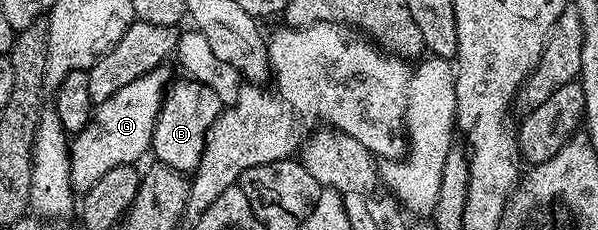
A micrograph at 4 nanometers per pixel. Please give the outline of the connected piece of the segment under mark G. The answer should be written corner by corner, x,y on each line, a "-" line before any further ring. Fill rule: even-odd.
163,65
144,73
144,77
136,77
136,81
124,85
120,93
114,93
108,101
97,104
86,128
70,139
70,180
75,192
92,189
108,169
116,169
116,165
137,164
138,158
151,150
150,142
162,100
172,83
168,68

